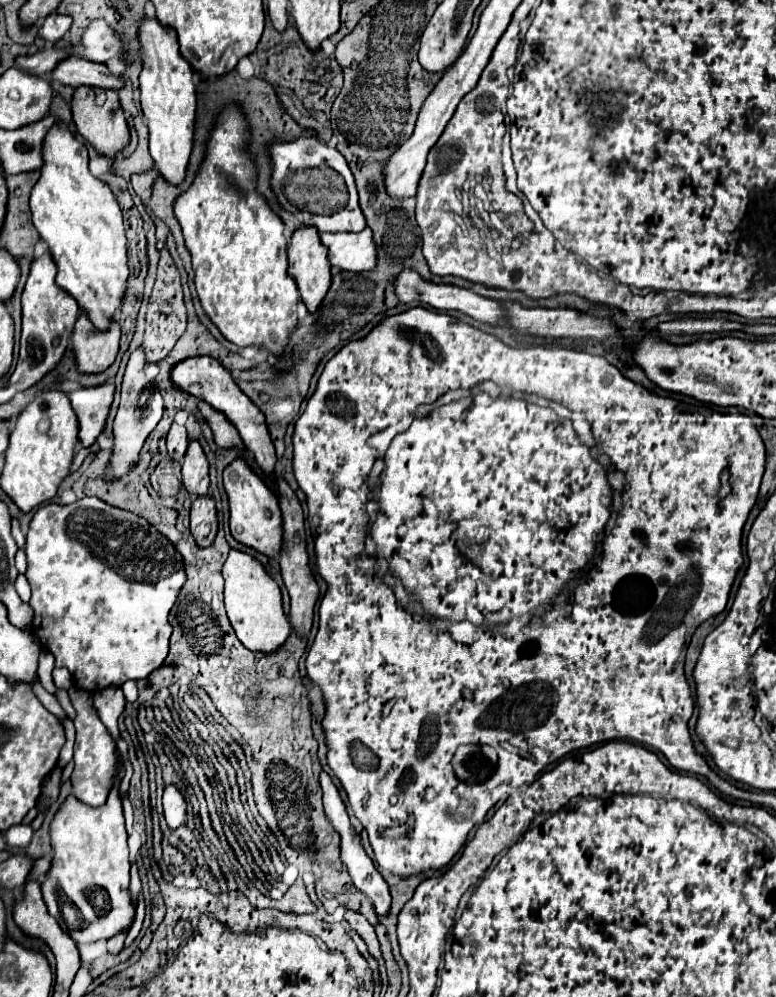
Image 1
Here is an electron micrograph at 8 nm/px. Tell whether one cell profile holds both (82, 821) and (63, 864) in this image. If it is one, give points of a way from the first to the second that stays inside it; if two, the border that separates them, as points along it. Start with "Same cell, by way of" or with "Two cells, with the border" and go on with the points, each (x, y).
Same cell, by way of (69, 864)

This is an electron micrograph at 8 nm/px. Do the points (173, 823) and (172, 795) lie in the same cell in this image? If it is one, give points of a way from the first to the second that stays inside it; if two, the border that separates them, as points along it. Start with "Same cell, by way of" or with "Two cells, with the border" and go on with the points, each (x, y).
Same cell, by way of (173, 809)

